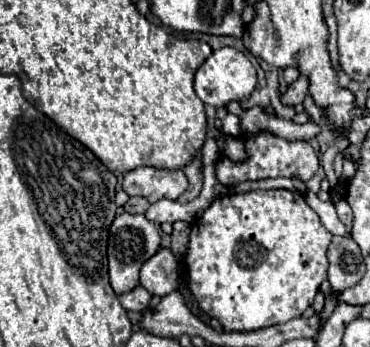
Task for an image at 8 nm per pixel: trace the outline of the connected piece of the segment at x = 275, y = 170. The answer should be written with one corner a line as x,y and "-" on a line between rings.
260,132
256,136
244,136
246,140
246,152
248,152
248,160
244,162
230,162
226,156
220,156
218,162
216,162
216,178
232,188
234,184
238,182
244,182
244,180
260,180
260,178
278,178
278,176
284,176
284,178
300,178
302,182
310,180
320,164
318,164
318,156
316,152
312,150
312,146
308,142
288,142
280,136
274,136
270,132

